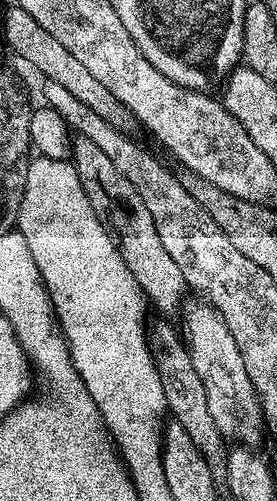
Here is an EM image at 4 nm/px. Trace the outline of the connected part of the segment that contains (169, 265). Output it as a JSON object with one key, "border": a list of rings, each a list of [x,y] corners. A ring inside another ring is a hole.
{"border":[[[89,142],[89,158],[74,160],[73,167],[77,170],[76,177],[81,178],[83,193],[89,198],[92,213],[113,237],[118,255],[123,258],[124,269],[137,282],[140,293],[151,299],[159,314],[178,313],[189,292],[185,274],[181,274],[181,266],[177,266],[165,246],[161,246],[153,214],[149,214],[145,202],[141,202],[141,194],[133,190],[133,182],[113,166],[113,161],[94,142]]]}

